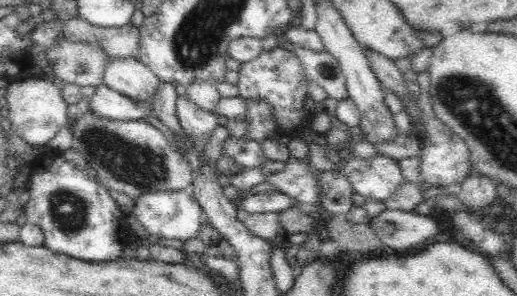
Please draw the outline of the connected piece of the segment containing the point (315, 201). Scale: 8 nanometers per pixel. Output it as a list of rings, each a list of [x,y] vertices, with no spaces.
[[[292,157],[286,162],[284,170],[269,174],[267,178],[267,182],[294,198],[298,205],[319,205],[319,198],[322,196],[320,184],[306,160]]]

